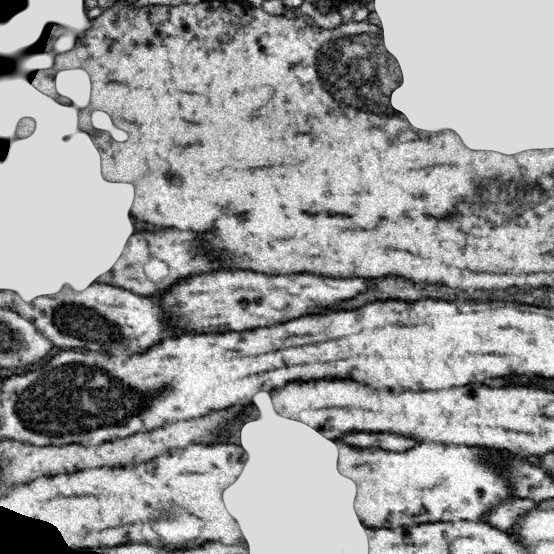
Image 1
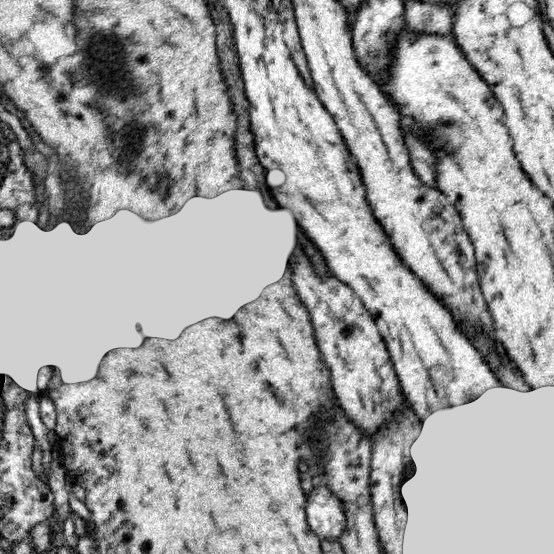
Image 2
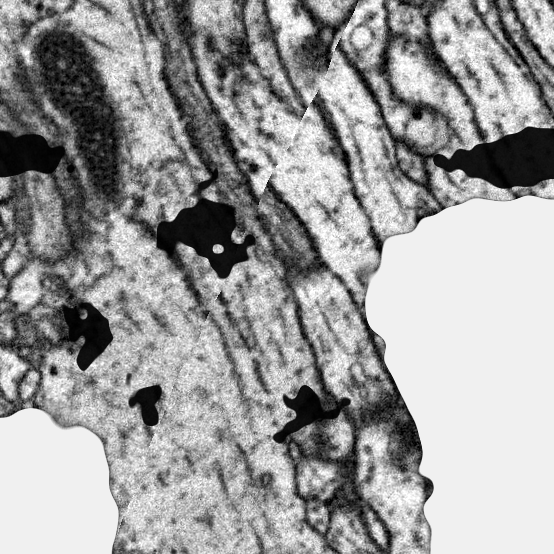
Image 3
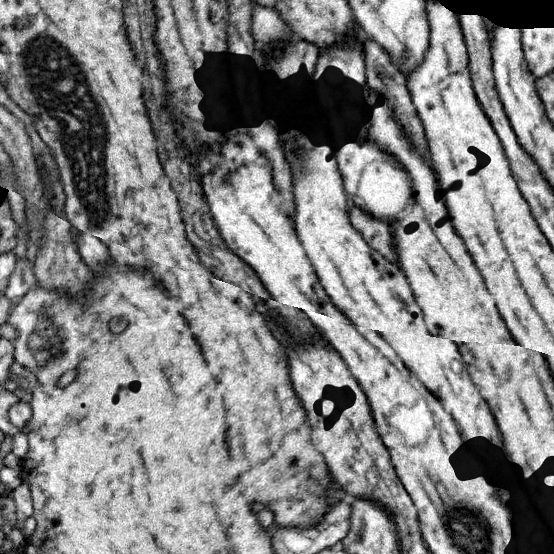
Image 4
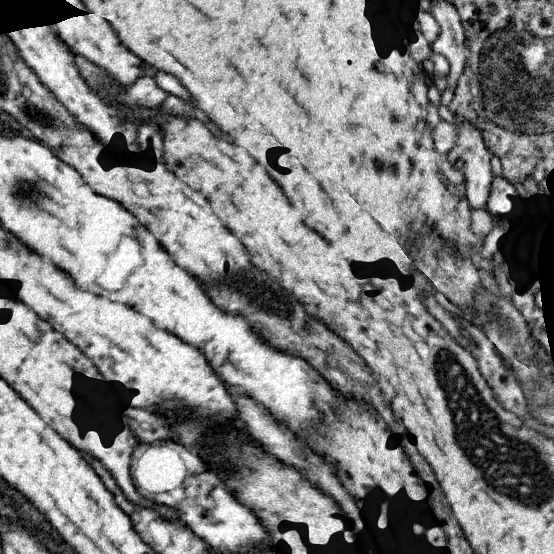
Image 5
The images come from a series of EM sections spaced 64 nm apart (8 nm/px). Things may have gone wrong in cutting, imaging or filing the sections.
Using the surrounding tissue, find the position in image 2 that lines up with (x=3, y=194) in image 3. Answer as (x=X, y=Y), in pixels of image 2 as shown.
(x=38, y=181)

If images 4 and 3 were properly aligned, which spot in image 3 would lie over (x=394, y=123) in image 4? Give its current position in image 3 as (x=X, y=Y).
(x=425, y=73)

